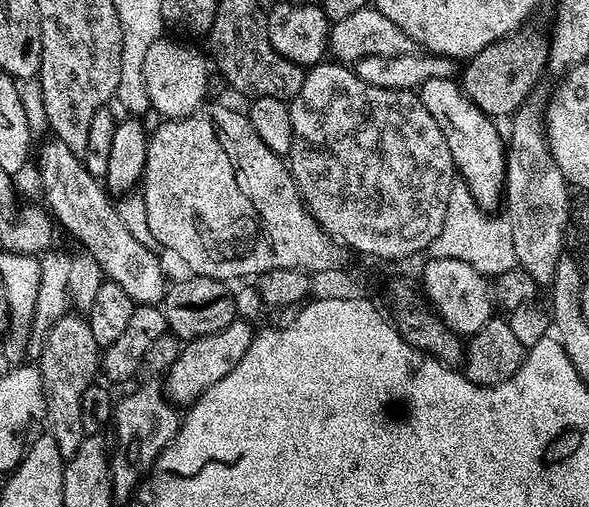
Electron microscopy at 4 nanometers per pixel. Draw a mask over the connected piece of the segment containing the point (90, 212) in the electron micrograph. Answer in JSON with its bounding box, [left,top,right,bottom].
[36,138,144,277]

